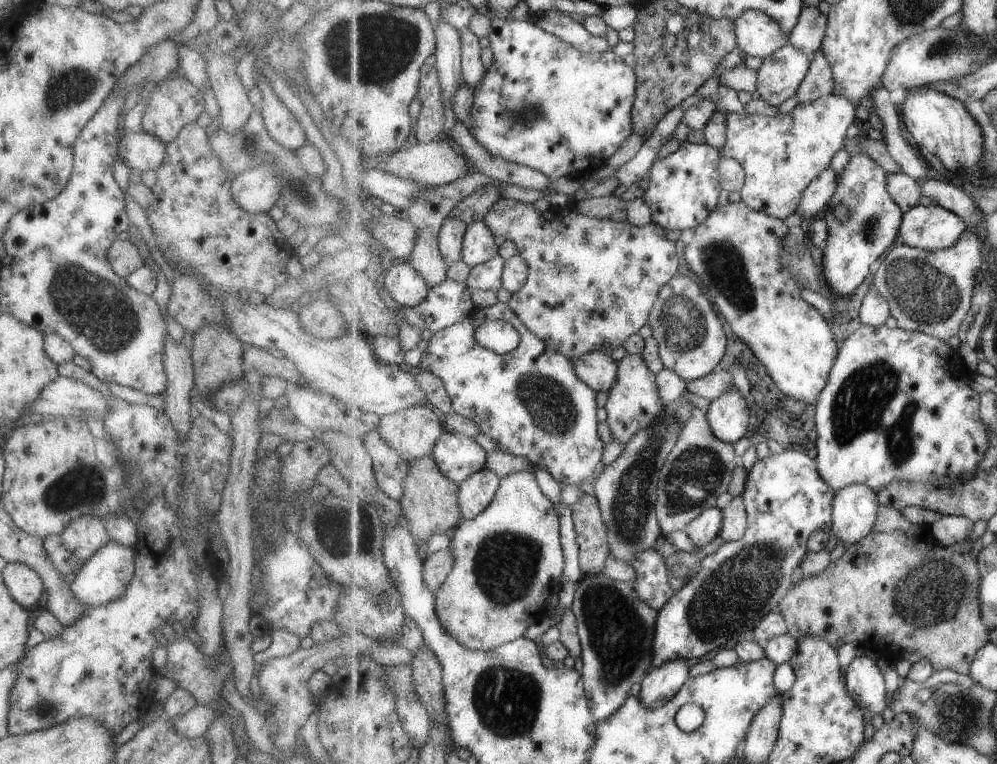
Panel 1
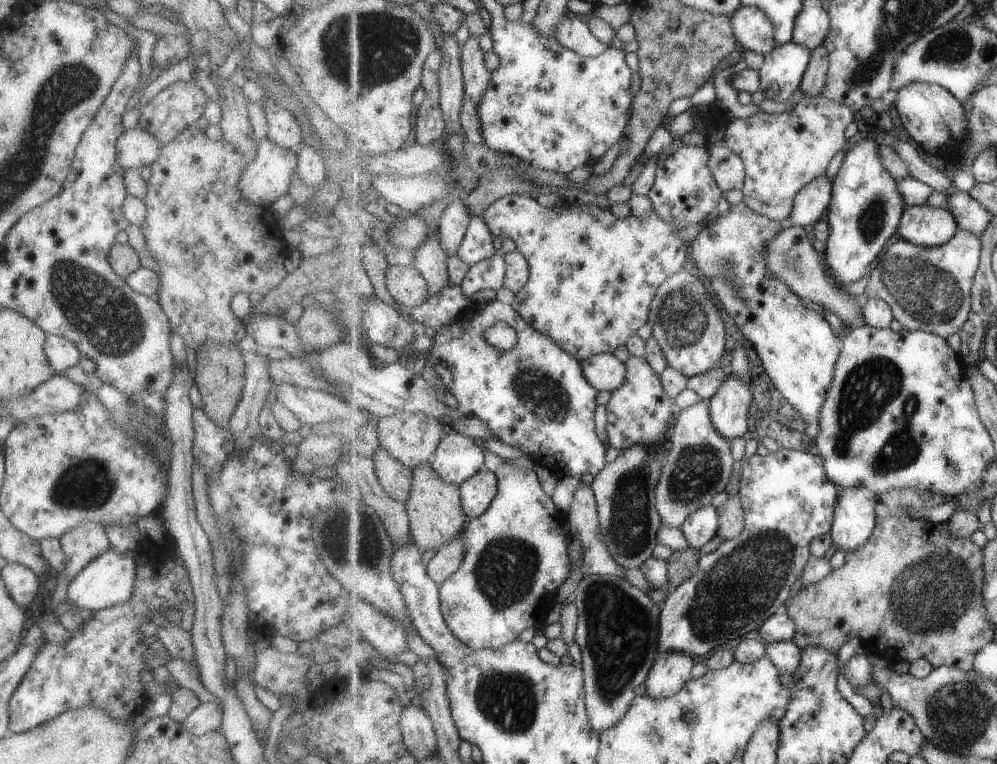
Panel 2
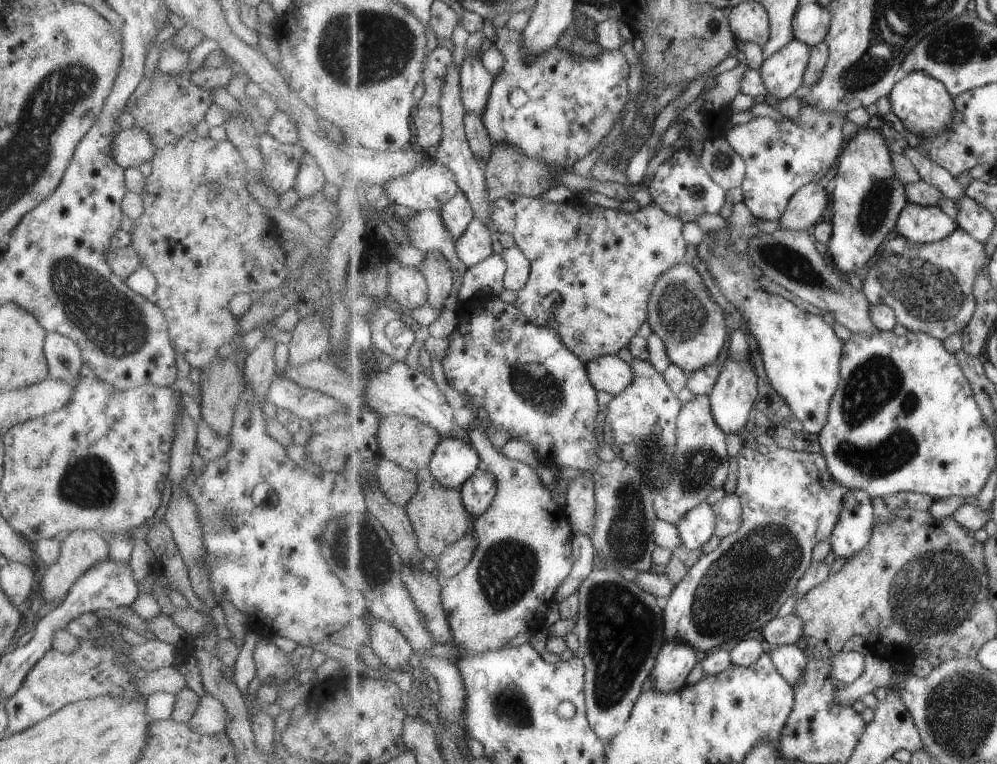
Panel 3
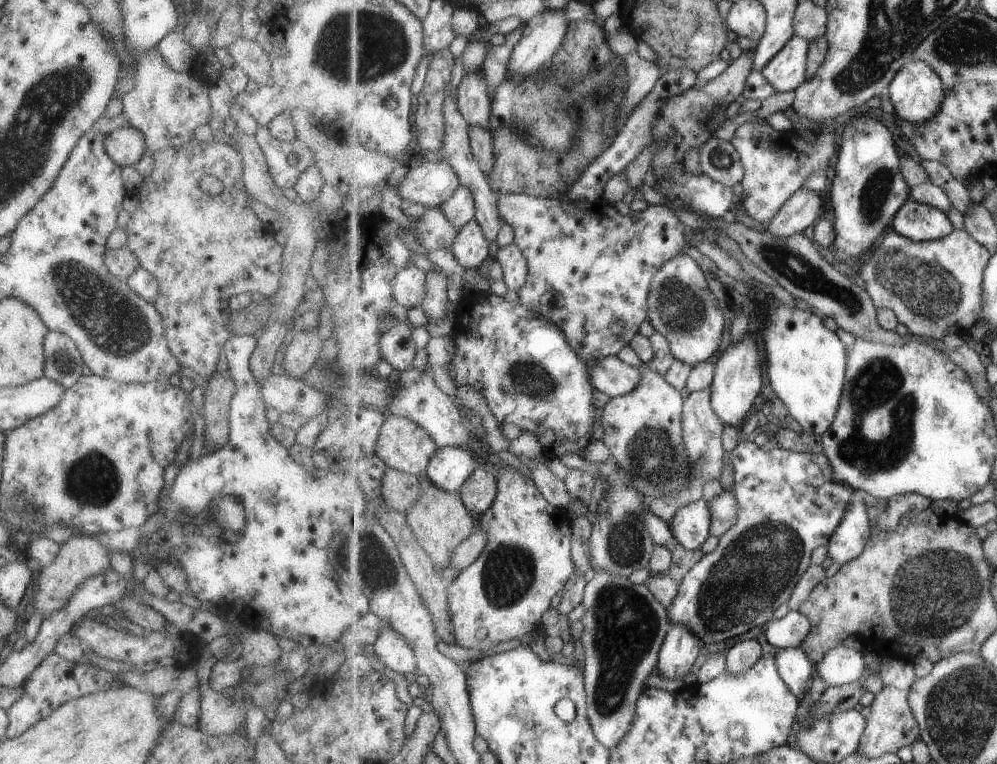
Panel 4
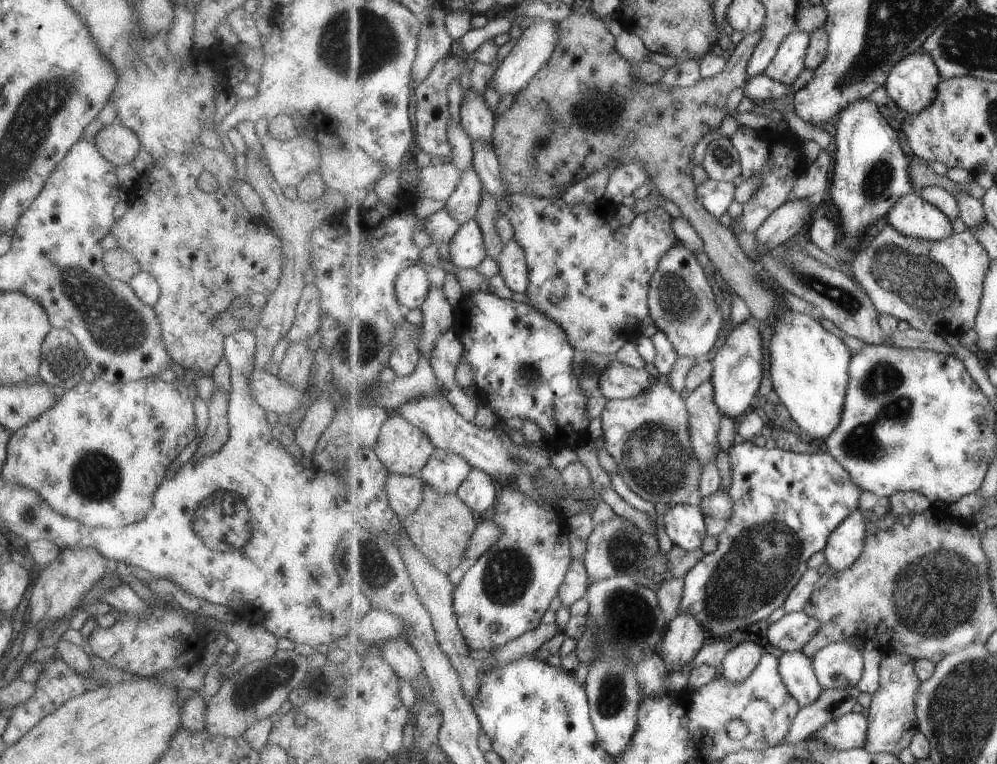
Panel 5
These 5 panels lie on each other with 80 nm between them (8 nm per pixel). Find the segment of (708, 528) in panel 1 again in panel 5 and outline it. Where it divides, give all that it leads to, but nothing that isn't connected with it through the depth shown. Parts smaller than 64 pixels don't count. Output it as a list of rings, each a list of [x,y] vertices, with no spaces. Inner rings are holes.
[[[698,499],[689,505],[672,505],[665,512],[664,526],[673,546],[681,546],[687,551],[702,549],[708,536],[705,512]]]

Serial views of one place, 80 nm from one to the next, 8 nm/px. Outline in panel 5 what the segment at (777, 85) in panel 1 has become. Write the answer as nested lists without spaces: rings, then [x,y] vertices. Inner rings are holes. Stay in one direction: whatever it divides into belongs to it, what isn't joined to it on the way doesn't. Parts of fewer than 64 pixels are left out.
[[[800,29],[785,36],[785,41],[781,42],[775,59],[764,74],[772,80],[791,86],[805,72],[810,38],[807,32]]]

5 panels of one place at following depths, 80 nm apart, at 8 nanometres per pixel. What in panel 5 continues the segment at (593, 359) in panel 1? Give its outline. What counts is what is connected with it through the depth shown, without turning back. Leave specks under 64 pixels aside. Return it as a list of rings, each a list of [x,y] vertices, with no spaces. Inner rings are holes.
[[[617,360],[603,372],[599,390],[607,399],[631,399],[643,394],[656,381],[650,367],[637,369]]]

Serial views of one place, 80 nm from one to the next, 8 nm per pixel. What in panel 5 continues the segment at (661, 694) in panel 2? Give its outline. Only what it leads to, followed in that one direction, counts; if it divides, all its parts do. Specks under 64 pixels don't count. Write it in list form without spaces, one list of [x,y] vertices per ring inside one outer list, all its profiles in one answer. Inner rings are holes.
[[[680,612],[669,621],[666,635],[662,640],[661,656],[665,664],[670,669],[673,666],[682,667],[689,664],[710,641],[711,634],[693,612]]]

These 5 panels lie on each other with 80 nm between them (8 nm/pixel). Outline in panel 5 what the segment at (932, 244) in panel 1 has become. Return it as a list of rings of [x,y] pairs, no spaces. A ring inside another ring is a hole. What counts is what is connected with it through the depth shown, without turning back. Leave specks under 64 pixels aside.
[[[916,189],[911,190],[905,197],[897,200],[897,205],[893,206],[887,214],[888,223],[890,223],[898,232],[911,236],[912,238],[924,239],[929,241],[941,241],[950,238],[953,233],[952,220],[943,214],[933,204],[925,201],[921,192]]]

